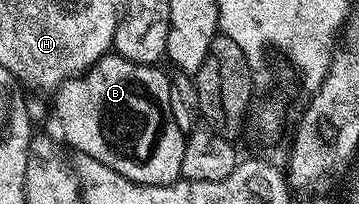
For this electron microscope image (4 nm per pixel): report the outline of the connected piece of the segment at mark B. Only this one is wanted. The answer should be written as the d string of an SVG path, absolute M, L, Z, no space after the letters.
M109 52L97 60L89 70L67 78L55 91L54 118L64 133L64 138L73 146L76 154L85 154L106 168L114 168L126 180L138 184L171 186L181 181L182 152L186 131L174 124L174 112L170 112L170 78L156 70L155 65L138 64L126 60L121 54Z

